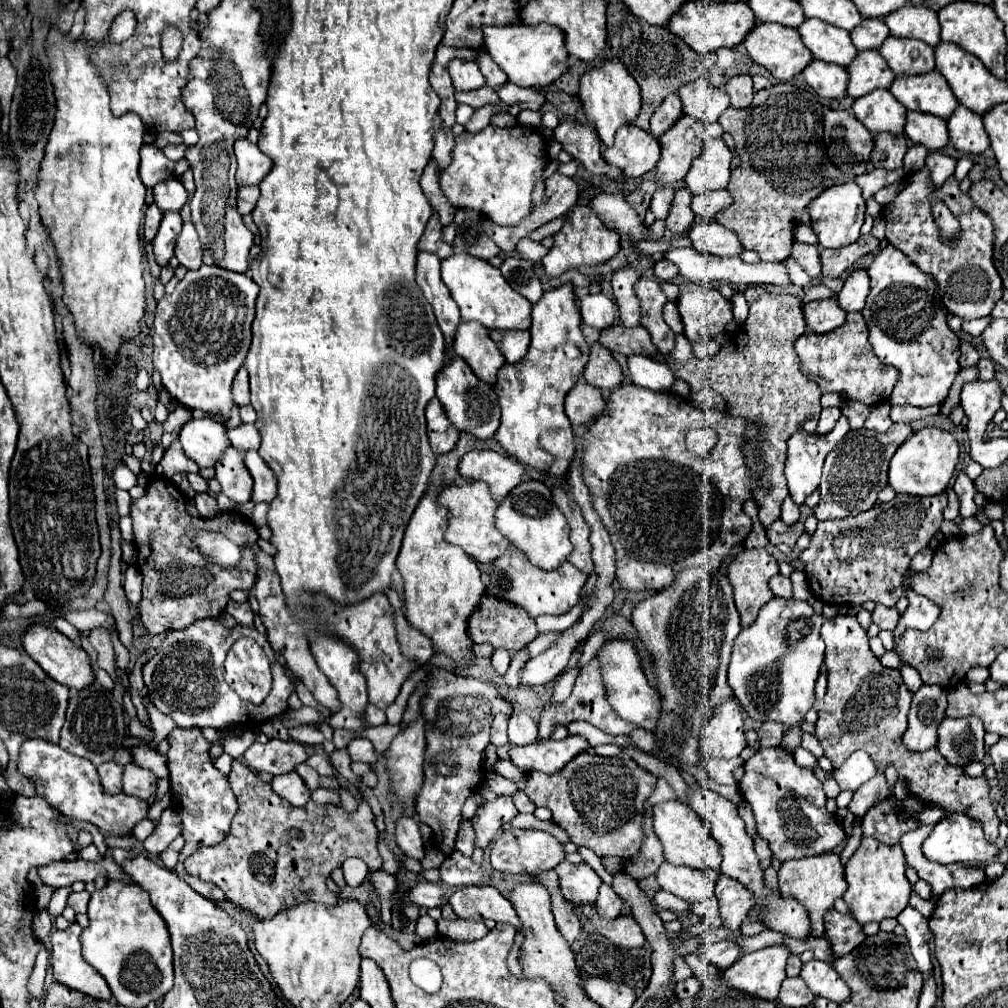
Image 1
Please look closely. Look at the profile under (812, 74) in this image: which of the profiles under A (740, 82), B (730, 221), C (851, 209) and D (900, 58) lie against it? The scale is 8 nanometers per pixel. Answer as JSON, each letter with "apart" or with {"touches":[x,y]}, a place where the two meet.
{"A":"apart","B":{"touches":[813,90]},"C":"apart","D":"apart"}

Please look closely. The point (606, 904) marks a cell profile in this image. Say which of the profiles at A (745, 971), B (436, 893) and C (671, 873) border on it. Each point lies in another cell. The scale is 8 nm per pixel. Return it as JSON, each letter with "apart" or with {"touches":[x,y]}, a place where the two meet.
{"A":"apart","B":"apart","C":"apart"}

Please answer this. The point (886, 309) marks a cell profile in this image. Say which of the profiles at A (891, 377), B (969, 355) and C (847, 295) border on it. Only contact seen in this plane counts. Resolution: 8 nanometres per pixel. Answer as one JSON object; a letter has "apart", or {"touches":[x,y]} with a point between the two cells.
{"A":{"touches":[878,356]},"B":{"touches":[959,354]},"C":{"touches":[869,289]}}

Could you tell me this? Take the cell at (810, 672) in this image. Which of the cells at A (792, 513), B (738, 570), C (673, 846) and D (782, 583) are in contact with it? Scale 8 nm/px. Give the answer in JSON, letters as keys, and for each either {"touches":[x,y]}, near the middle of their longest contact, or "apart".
{"A":"apart","B":{"touches":[758,613]},"C":"apart","D":{"touches":[783,597]}}

